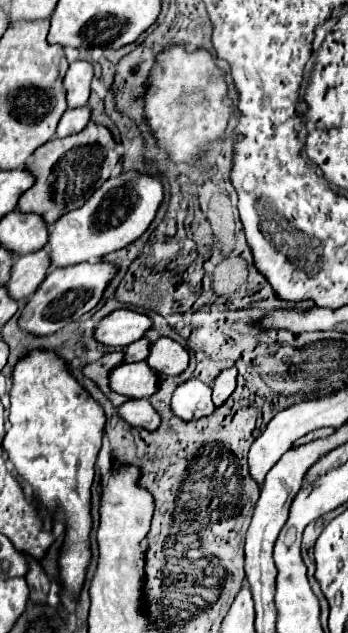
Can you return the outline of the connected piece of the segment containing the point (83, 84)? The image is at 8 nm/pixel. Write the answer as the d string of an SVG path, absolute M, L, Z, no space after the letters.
M88 61L70 63L63 79L68 109L76 109L76 107L86 105L86 101L90 97L92 75L94 75L94 69Z

